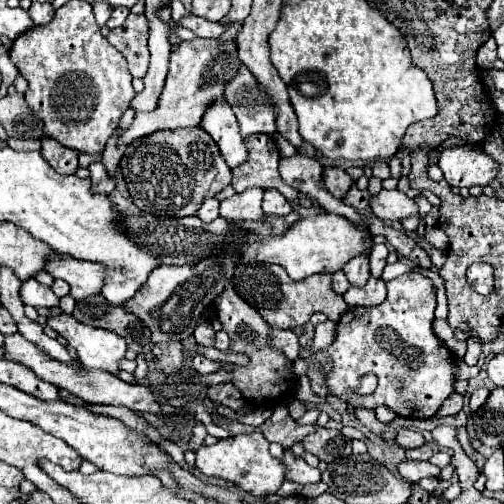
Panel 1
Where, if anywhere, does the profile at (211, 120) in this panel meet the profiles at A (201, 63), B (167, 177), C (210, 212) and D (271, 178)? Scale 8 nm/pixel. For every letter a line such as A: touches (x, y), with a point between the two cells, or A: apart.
A: touches (207, 107)
B: touches (216, 145)
C: apart
D: touches (246, 153)

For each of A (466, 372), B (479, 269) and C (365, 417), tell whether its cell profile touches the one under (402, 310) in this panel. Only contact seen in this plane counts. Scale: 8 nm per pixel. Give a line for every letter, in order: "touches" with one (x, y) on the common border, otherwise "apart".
A: touches (453, 368)
B: apart
C: touches (364, 407)

